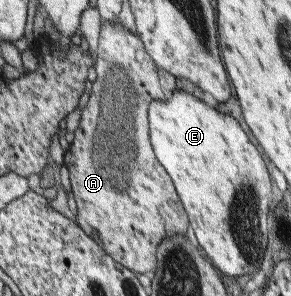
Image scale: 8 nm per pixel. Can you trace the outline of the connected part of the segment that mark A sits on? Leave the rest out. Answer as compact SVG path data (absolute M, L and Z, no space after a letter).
M102 21L94 55L103 58L107 78L99 78L99 94L89 96L81 110L73 142L63 155L63 166L69 170L71 194L76 201L75 222L83 230L96 230L96 241L115 262L127 270L150 275L157 268L157 248L164 238L172 234L184 235L191 230L187 212L183 212L183 202L177 198L167 170L163 170L157 156L153 156L153 146L147 136L149 102L168 98L176 90L175 86L179 86L179 78L157 66L137 34L132 34L117 22Z

